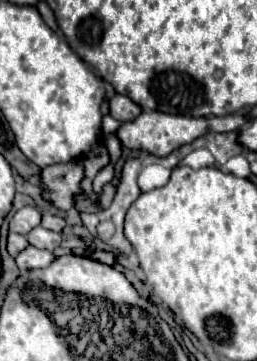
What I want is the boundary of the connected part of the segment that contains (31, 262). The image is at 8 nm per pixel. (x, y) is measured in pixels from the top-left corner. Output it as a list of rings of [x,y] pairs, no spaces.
[[[34,246],[24,248],[18,256],[16,256],[16,264],[18,268],[24,270],[32,270],[32,268],[46,268],[50,262],[54,260],[54,254],[48,250],[40,250]]]

